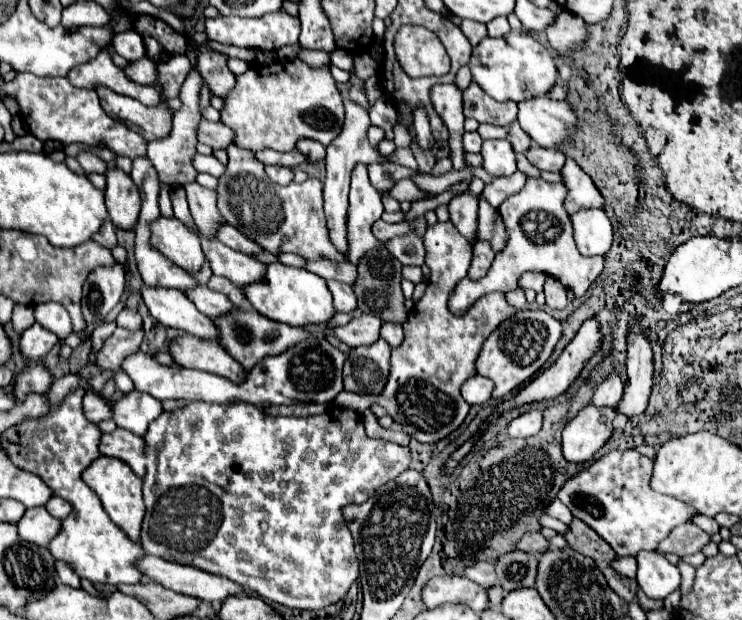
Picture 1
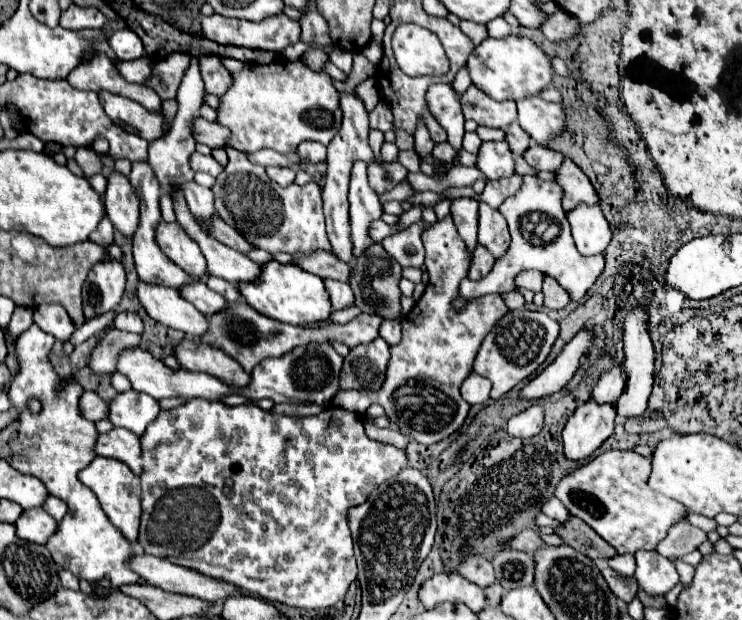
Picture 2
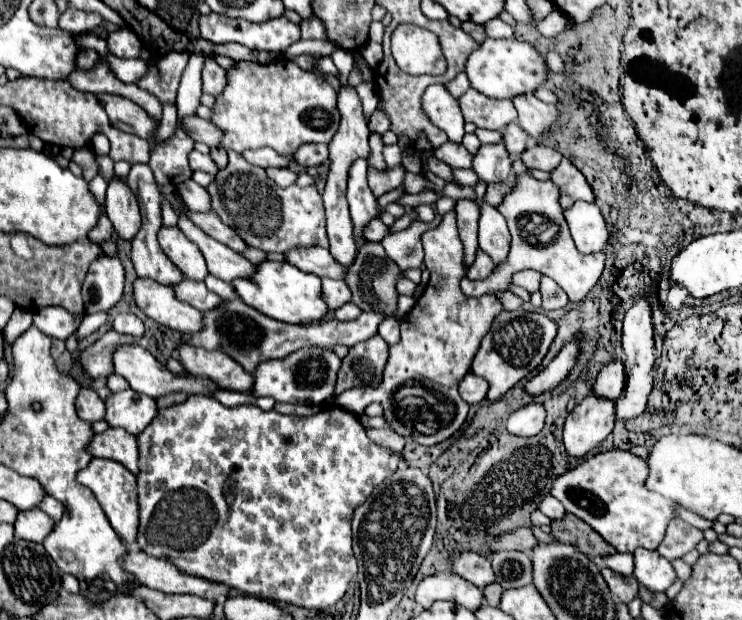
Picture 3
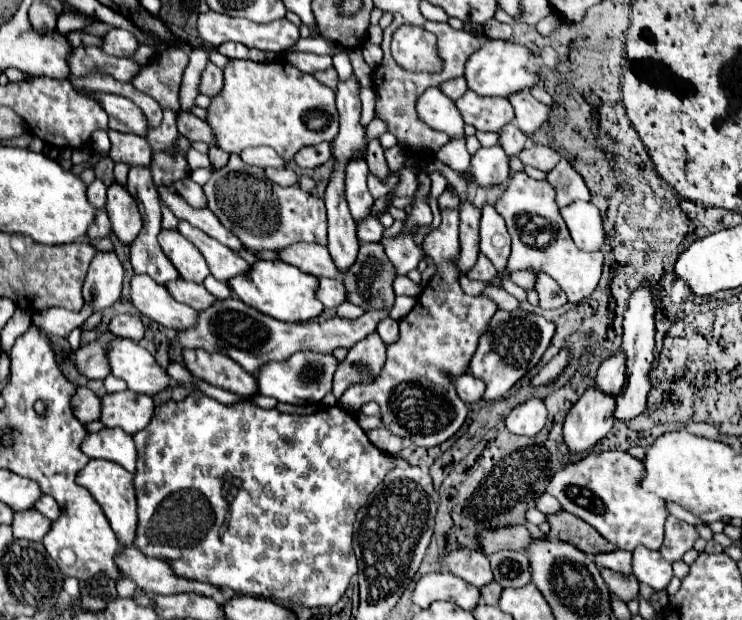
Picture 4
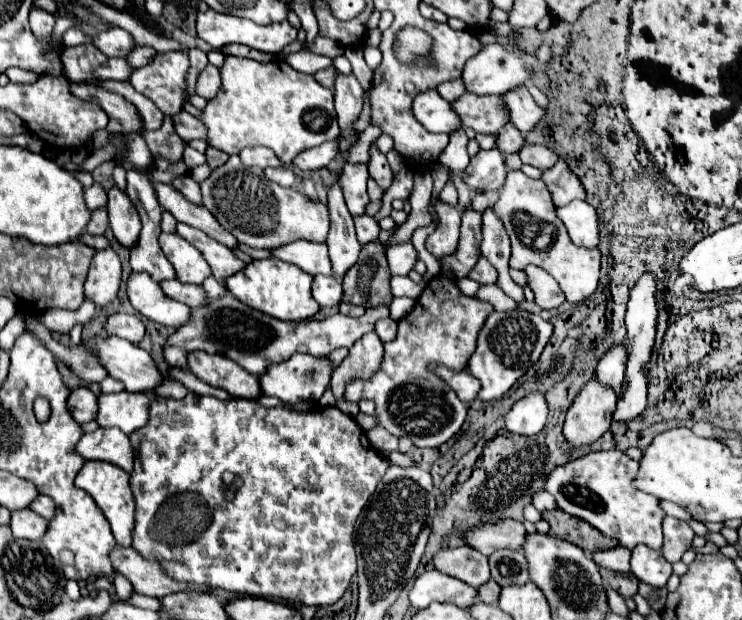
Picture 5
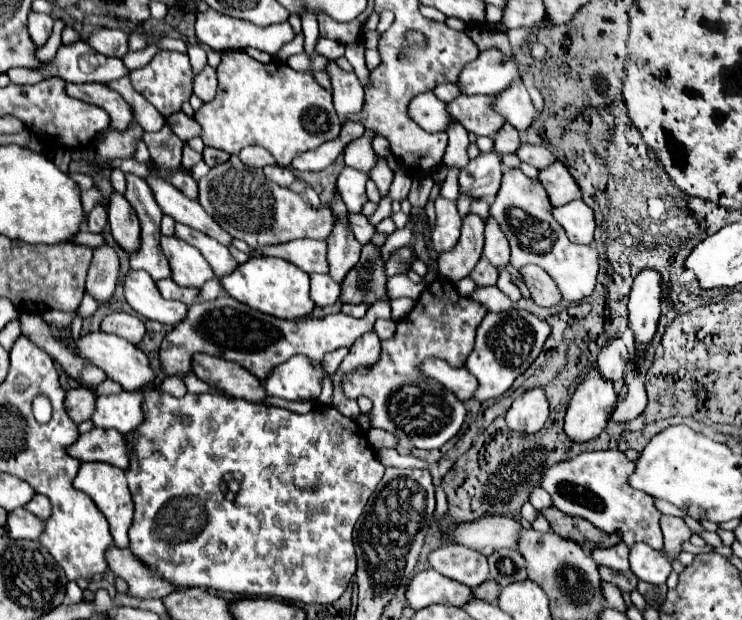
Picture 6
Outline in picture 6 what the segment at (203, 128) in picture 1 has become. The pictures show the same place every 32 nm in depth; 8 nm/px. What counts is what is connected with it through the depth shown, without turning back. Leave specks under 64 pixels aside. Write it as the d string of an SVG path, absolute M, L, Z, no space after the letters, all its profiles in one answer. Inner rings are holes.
M176 112L172 116L166 116L164 120L182 142L186 142L194 136L200 136L200 126L192 120L192 116L186 116L184 112Z

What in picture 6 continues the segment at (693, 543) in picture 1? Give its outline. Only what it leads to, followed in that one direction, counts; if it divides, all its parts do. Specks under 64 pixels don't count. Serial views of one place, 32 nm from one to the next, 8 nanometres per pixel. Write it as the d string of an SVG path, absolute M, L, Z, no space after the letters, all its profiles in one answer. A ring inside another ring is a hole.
M662 516L660 528L662 528L662 534L664 534L664 548L666 548L668 556L672 560L676 560L678 554L680 554L680 544L686 542L692 536L692 532L684 524L684 520L676 518L676 516Z

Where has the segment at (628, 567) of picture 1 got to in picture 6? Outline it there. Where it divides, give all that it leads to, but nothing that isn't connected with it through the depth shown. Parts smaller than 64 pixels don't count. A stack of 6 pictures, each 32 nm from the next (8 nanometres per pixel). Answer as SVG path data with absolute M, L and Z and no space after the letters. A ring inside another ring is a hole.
M618 542L612 548L594 548L592 558L598 566L608 566L618 572L628 570L628 546L624 542Z

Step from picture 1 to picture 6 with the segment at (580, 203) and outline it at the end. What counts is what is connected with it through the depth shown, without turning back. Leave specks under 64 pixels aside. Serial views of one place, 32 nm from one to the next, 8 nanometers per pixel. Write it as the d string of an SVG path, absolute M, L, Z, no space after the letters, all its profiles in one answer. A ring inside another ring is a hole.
M560 162L540 170L538 172L538 182L548 192L548 198L552 202L552 206L560 206L560 204L566 204L570 200L580 198L580 190L576 188L576 182L572 180L570 172Z

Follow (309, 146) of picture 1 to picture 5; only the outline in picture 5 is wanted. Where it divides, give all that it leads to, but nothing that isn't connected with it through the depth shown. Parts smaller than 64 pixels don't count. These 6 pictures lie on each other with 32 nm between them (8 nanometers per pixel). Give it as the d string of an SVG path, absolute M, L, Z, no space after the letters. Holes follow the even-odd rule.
M332 140L300 152L296 160L292 160L292 164L298 166L300 170L320 170L326 168L336 156L338 156L338 140Z

